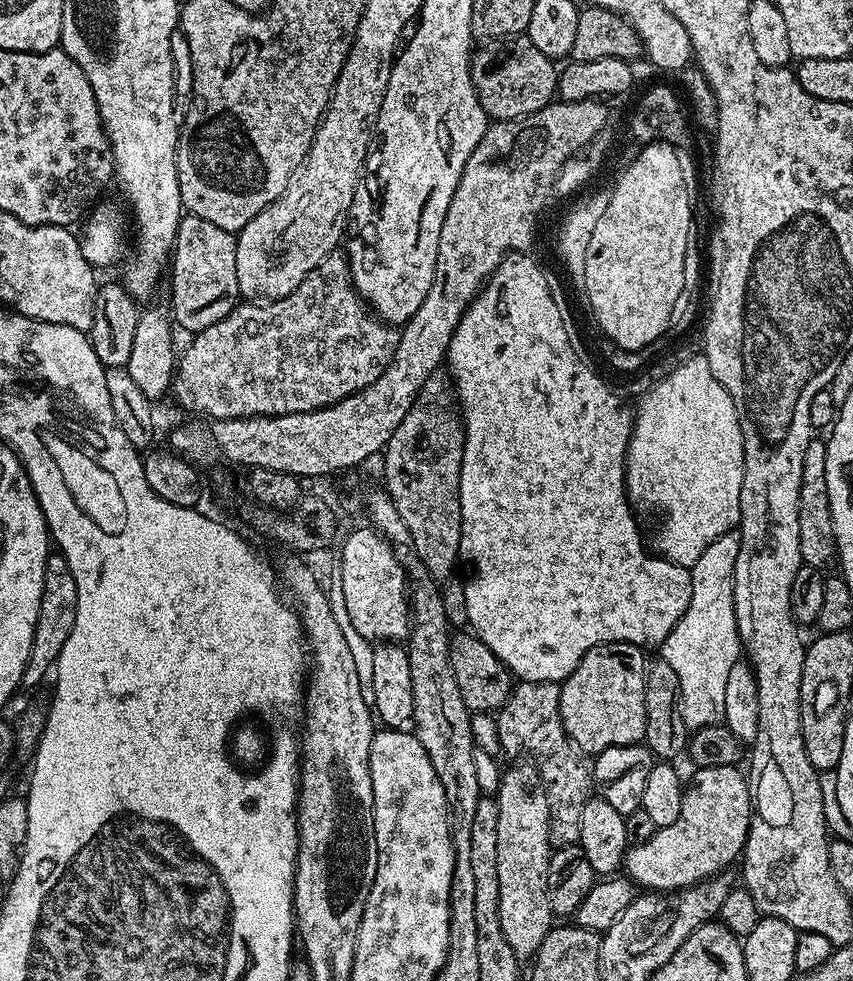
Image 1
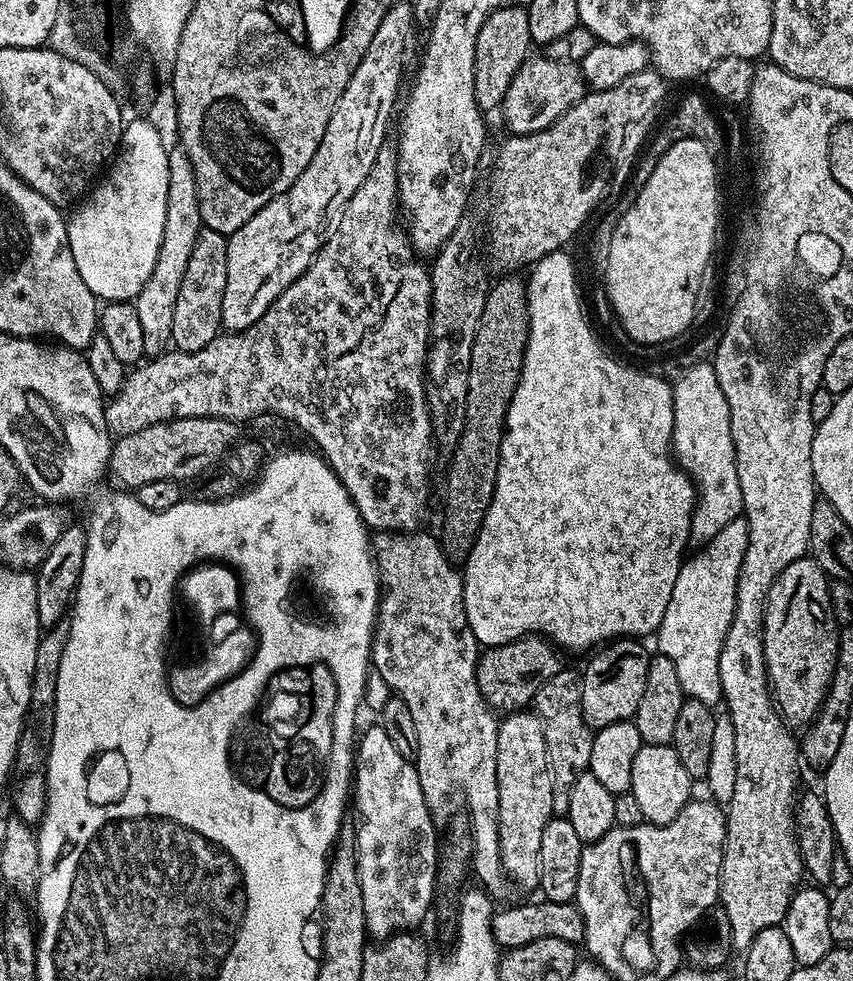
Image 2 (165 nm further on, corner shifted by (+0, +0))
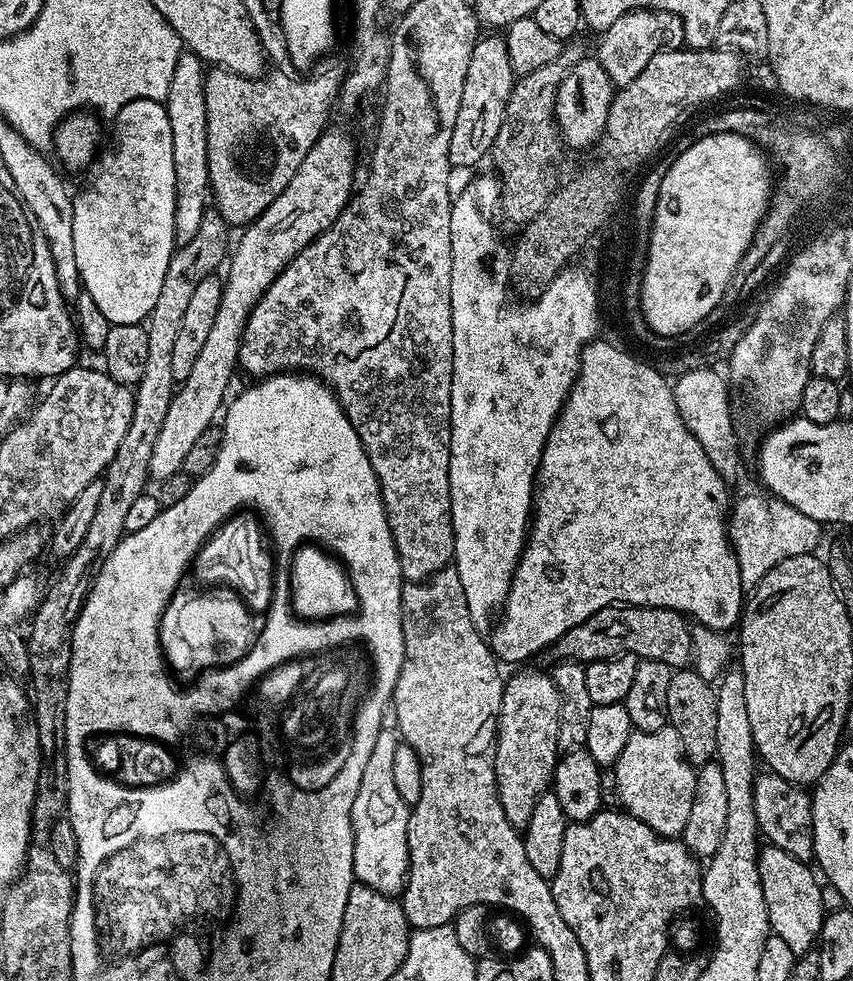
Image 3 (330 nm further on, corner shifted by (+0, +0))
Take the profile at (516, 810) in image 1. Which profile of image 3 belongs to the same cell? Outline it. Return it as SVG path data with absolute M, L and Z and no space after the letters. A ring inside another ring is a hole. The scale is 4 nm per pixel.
M516 670L511 677L510 675L504 681L504 693L502 694L502 706L500 707L500 723L496 729L496 785L498 786L498 798L502 802L502 810L506 810L506 818L510 822L510 826L514 826L518 830L523 830L530 822L530 816L534 814L534 806L538 802L538 798L544 795L553 787L553 776L558 761L558 722L560 721L560 692L556 688L551 675L545 672L520 672L524 670Z

